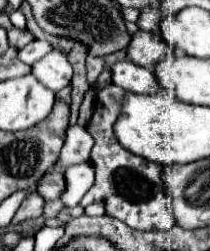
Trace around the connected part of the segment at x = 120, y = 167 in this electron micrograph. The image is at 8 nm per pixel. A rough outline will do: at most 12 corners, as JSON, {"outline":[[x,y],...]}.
{"outline":[[105,87],[85,127],[95,183],[81,207],[103,201],[141,231],[169,231],[161,165],[113,135],[125,91]]}

